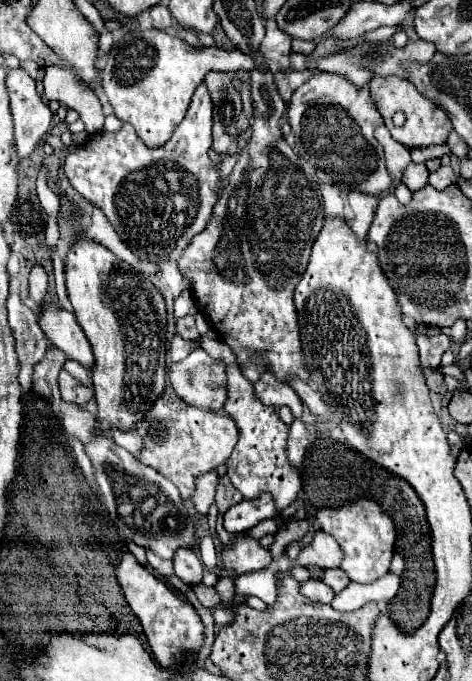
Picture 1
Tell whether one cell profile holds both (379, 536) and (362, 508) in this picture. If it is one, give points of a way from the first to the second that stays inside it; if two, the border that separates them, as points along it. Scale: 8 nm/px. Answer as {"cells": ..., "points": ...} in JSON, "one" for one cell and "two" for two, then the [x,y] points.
{"cells":"one","points":[[364,529]]}

